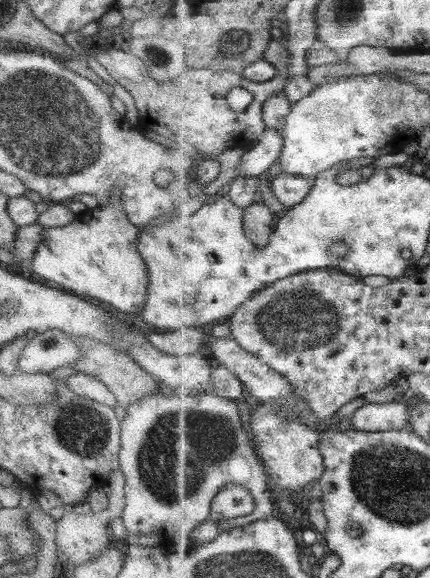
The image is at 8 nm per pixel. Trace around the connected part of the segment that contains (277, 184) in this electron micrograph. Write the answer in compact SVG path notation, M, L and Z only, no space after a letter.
M282 172L270 181L277 198L284 206L292 208L302 204L310 196L316 186L317 177L308 178Z

